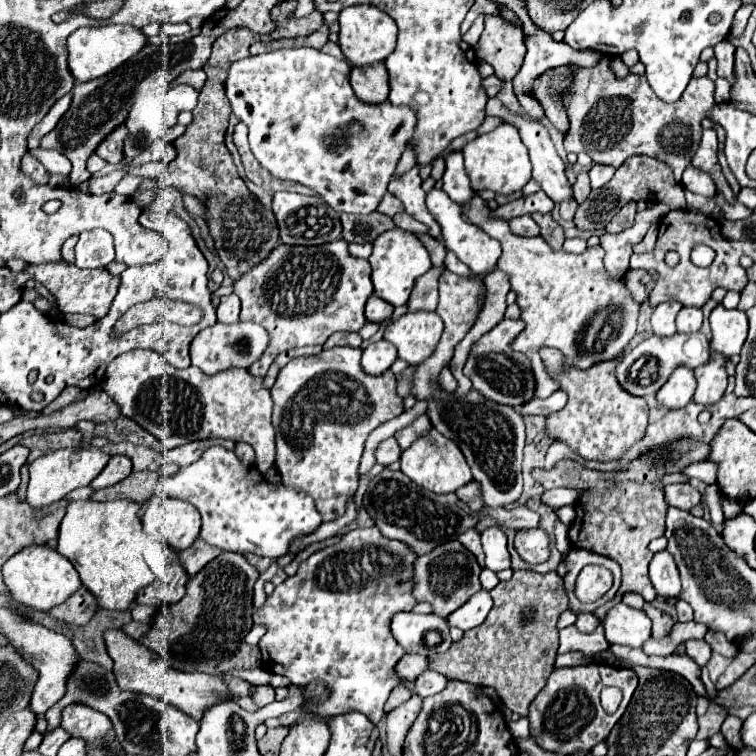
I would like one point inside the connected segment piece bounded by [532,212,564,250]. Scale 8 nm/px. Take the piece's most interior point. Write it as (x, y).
(550, 230)

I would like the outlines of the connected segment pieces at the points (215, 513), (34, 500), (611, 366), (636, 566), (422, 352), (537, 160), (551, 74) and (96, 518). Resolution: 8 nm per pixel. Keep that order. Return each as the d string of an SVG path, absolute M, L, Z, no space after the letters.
M222 446L208 448L198 462L186 466L186 468L180 468L174 476L166 476L160 482L160 490L166 492L170 498L178 498L178 500L194 504L202 516L200 538L204 542L218 546L220 550L228 550L228 552L240 552L240 554L252 552L258 556L278 558L288 552L288 546L296 536L314 532L322 522L322 518L320 518L318 510L314 508L312 498L308 494L304 494L300 490L286 488L286 486L278 486L278 488L272 486L258 472L256 466L242 464L234 452L230 452Z
M62 448L52 454L46 454L38 460L34 460L30 468L30 482L28 482L28 498L26 502L34 508L50 506L52 502L58 502L66 494L70 494L76 488L88 486L108 464L110 456L102 450L90 450L90 448Z
M544 348L540 356L546 370L550 370L550 376L560 384L560 390L568 394L566 406L558 410L558 414L550 414L546 418L546 434L552 440L566 442L574 454L596 462L620 460L630 446L640 442L648 426L648 406L644 398L626 394L626 390L618 386L614 370L622 356L610 362L596 362L586 370L566 366L566 358L562 358L562 352L554 348Z
M678 440L674 444L658 446L644 454L642 458L634 460L626 472L598 472L588 470L580 466L578 462L564 460L552 470L540 470L534 468L530 474L536 482L540 482L544 488L586 488L588 492L578 500L578 516L570 526L570 542L574 548L584 548L602 556L608 556L616 560L622 566L622 584L618 594L610 604L600 606L594 610L594 614L602 620L606 618L612 604L618 604L622 600L622 594L626 592L638 592L648 602L656 598L656 590L648 578L648 562L652 560L652 552L648 550L650 540L662 536L664 522L666 522L666 510L668 504L664 502L664 490L658 488L654 482L670 472L682 472L692 462L702 462L708 456L708 444L698 444L692 440Z
M406 312L386 326L384 340L396 346L400 360L418 366L434 354L442 330L444 322L436 312Z
M488 98L488 102L486 102L486 116L500 116L500 118L504 118L504 122L510 122L510 124L514 124L514 126L520 130L522 142L524 142L526 148L530 150L530 160L532 160L532 166L534 166L532 178L542 186L542 190L544 190L556 204L574 198L572 186L570 186L570 182L568 182L568 178L566 178L566 172L564 172L566 166L564 166L564 162L560 160L560 156L556 154L554 144L552 144L552 140L550 140L550 136L548 136L548 130L546 130L540 122L528 120L528 118L512 116L512 114L502 106L502 102L500 102L498 98Z
M558 66L542 72L534 80L532 96L542 104L546 118L558 128L558 132L566 134L570 128L570 120L564 106L564 90L570 88L572 82L572 66Z
M130 500L70 502L60 524L56 550L74 564L82 584L96 596L102 608L126 610L134 602L138 590L154 580L152 570L142 558L146 534L142 532L140 508L140 504Z

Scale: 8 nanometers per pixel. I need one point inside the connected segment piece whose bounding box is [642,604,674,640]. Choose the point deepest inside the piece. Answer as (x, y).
(661, 623)

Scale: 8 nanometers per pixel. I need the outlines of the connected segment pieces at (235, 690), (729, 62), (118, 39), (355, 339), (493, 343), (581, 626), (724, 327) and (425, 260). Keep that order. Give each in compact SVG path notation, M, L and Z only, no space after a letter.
M232 678L230 682L228 682L228 686L230 686L230 692L238 698L238 696L250 696L250 684L246 682L246 680L242 680L242 678Z
M730 40L720 42L718 46L714 46L714 58L718 60L718 76L734 82L734 46Z
M100 26L100 28L78 28L68 38L68 68L78 82L88 82L106 76L128 58L132 58L148 38L134 26Z
M338 332L338 334L332 334L324 348L334 348L334 346L360 346L362 344L362 336L358 332Z
M502 318L490 332L486 332L478 342L474 342L464 366L464 374L472 380L474 390L498 404L506 404L512 408L522 406L522 402L528 402L534 396L534 374L530 362L524 356L512 356L512 350L508 346L522 328L522 320Z
M580 614L577 615L577 621L575 626L577 629L586 634L590 634L598 628L598 624L600 624L600 620L596 618L596 616L588 616L588 614Z
M718 304L710 314L712 326L712 348L726 358L740 354L740 348L748 334L748 318L740 310L726 310Z
M394 226L392 230L386 230L382 236L378 236L374 240L374 250L368 260L372 264L374 294L378 294L382 300L390 302L392 306L404 306L410 298L416 278L420 278L422 274L426 274L432 268L430 254L424 248L424 244L420 242L420 238L398 226Z

